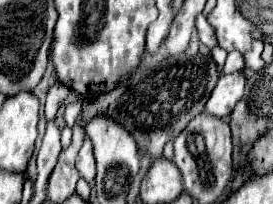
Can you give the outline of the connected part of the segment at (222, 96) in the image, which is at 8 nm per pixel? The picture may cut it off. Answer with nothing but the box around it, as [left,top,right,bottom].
[205,74,245,120]

